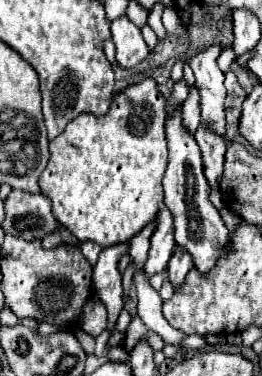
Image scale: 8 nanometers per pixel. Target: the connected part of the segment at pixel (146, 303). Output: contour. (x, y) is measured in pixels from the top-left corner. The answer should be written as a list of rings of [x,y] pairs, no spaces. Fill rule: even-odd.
[[[135,270],[133,274],[133,282],[135,282],[135,288],[137,288],[137,298],[139,298],[139,316],[143,320],[143,324],[157,332],[165,344],[173,344],[177,348],[183,346],[183,340],[187,338],[187,334],[183,334],[181,330],[173,328],[165,318],[163,318],[163,312],[161,312],[161,296],[159,292],[151,286],[149,278],[145,276],[145,270]]]

